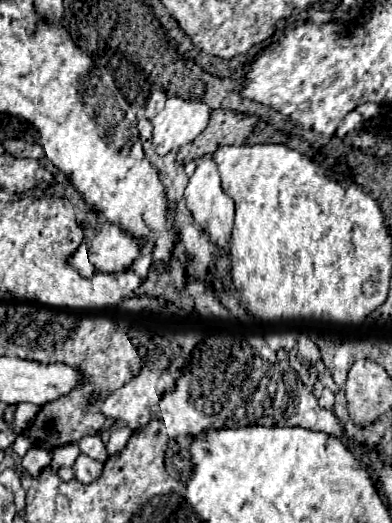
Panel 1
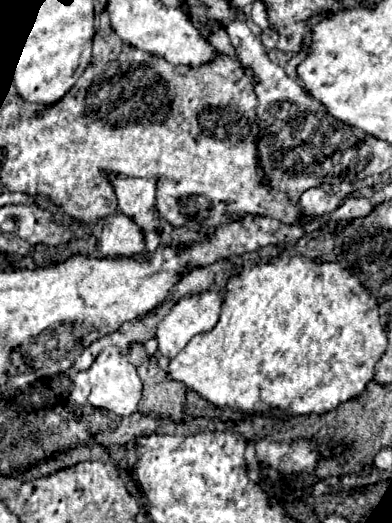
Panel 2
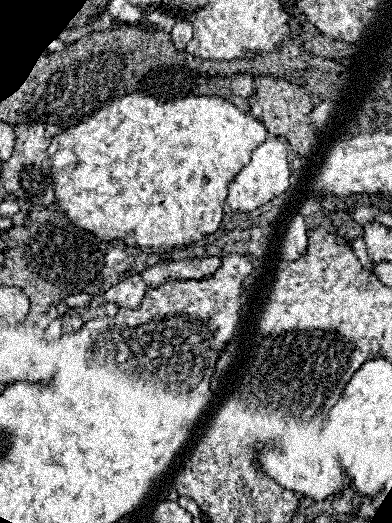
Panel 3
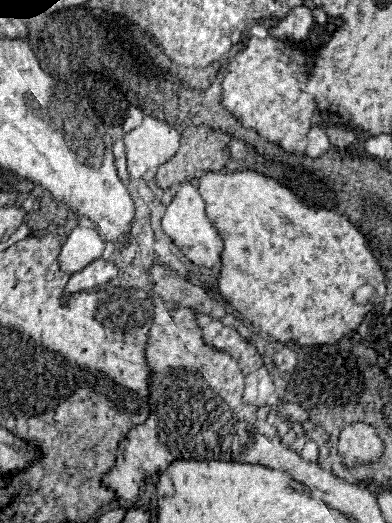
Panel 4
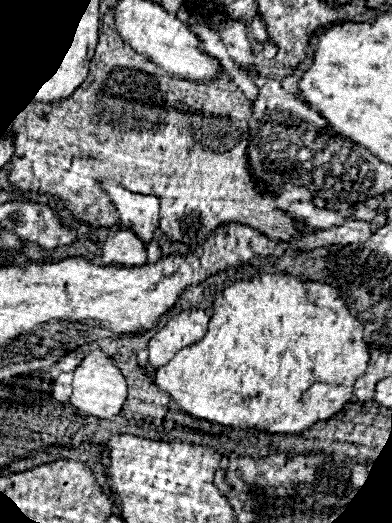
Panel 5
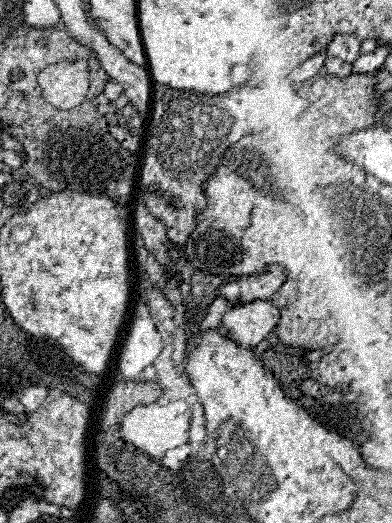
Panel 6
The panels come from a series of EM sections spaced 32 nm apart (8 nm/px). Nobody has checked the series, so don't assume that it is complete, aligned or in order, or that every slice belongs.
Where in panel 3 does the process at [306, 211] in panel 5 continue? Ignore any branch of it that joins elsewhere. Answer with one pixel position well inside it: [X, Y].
[129, 294]

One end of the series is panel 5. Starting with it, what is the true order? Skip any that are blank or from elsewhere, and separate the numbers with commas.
5, 2, 1, 6, 4, 3

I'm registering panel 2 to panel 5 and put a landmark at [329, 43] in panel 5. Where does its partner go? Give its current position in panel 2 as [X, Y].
[331, 32]

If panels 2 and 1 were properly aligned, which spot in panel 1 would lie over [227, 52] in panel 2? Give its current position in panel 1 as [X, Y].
[105, 389]

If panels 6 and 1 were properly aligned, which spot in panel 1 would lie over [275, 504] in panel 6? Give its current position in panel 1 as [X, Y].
[67, 67]

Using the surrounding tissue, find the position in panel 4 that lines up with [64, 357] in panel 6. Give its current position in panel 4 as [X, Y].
[296, 190]

